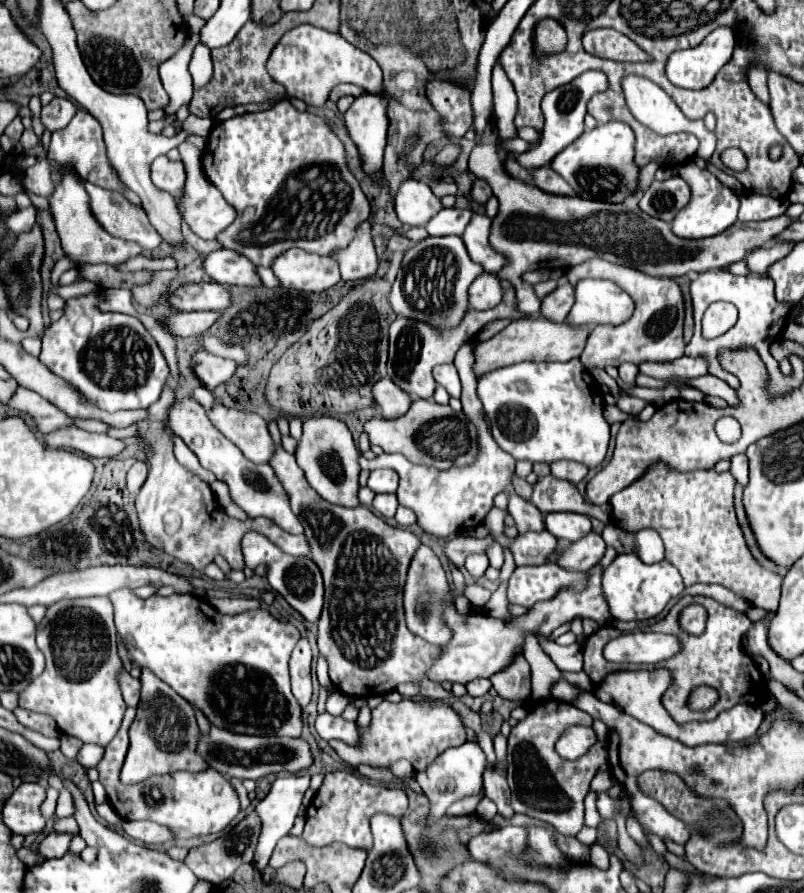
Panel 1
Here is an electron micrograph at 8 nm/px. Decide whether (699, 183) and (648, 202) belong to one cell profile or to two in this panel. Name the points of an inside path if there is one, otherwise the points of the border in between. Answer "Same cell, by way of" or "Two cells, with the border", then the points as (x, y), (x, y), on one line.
Two cells, with the border (671, 223), (691, 200), (690, 185), (679, 175)

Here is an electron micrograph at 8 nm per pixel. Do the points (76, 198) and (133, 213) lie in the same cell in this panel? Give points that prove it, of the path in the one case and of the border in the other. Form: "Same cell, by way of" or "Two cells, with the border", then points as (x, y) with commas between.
Two cells, with the border (77, 176), (80, 184), (88, 193), (90, 210), (94, 218), (96, 218), (100, 226), (108, 234), (122, 239)

